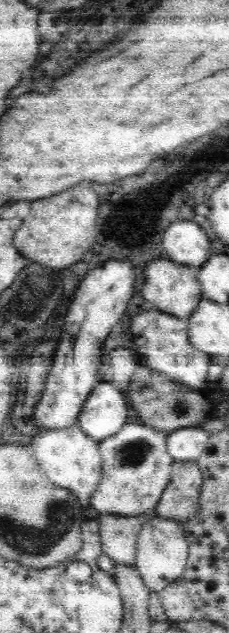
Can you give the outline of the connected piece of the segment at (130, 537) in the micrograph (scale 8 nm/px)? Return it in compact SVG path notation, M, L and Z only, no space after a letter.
M98 514L102 552L114 559L116 564L134 565L137 540L142 526L153 516Z

